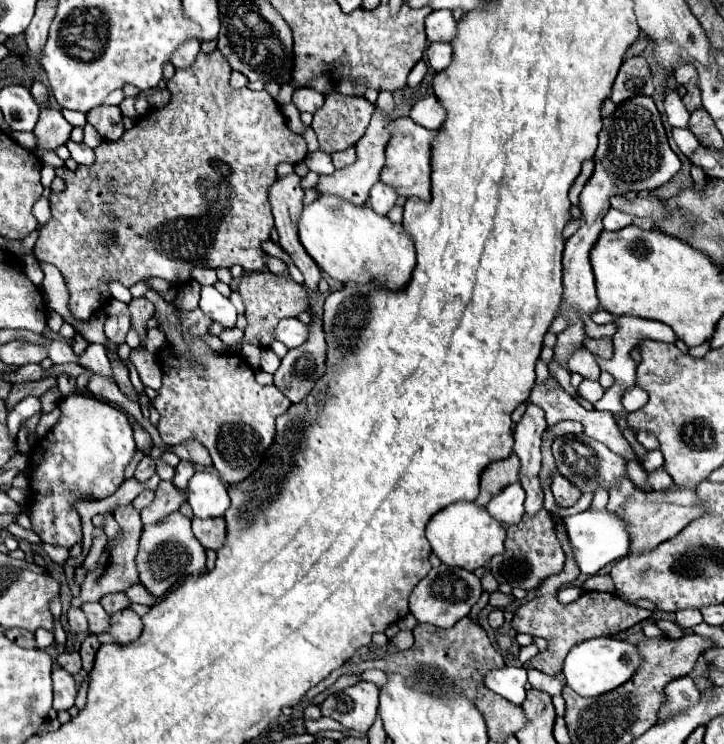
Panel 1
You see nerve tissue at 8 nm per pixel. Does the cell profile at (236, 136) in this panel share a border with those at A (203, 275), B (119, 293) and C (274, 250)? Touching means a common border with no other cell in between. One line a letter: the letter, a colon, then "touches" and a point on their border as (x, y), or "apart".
A: touches (201, 267)
B: touches (119, 283)
C: touches (265, 249)

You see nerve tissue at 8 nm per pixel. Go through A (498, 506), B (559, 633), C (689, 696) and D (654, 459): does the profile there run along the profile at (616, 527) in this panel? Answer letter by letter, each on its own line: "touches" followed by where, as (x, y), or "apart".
A: apart
B: touches (572, 547)
C: apart
D: apart

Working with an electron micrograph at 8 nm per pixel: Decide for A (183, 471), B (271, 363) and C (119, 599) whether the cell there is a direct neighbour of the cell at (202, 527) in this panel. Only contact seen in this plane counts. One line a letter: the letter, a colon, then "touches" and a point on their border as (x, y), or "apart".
A: apart
B: apart
C: apart

